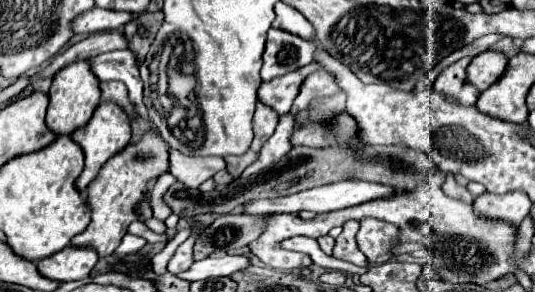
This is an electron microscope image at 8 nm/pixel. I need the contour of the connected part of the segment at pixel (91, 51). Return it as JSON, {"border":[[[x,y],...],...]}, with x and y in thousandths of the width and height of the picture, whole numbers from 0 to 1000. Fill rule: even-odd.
{"border":[[[226,106],[174,113],[163,134],[140,147],[129,168],[121,168],[118,182],[110,182],[95,209],[95,223],[73,250],[73,264],[99,264],[114,229],[121,229],[121,223],[129,223],[136,209],[166,202],[166,195],[178,195],[185,182],[200,182],[200,175],[215,175],[215,168],[237,168],[237,134],[230,127]]]}

